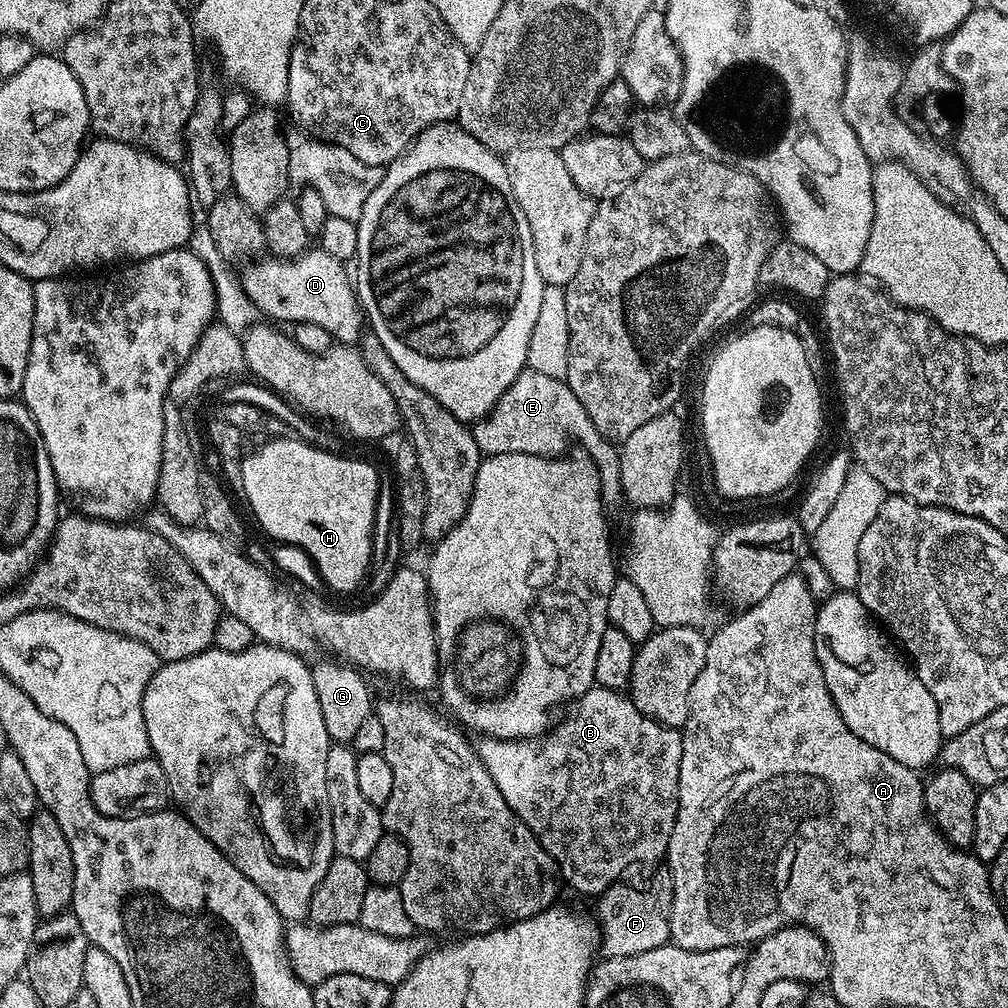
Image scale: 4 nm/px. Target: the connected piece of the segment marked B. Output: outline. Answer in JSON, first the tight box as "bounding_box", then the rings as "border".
{"bounding_box":[474,686,682,898],"border":[[[599,686],[572,701],[567,712],[568,717],[561,724],[553,723],[539,738],[480,738],[474,747],[510,810],[526,822],[550,858],[554,858],[563,883],[584,896],[596,898],[611,884],[623,881],[631,868],[665,859],[678,814],[682,735],[642,714],[624,692]]]}

